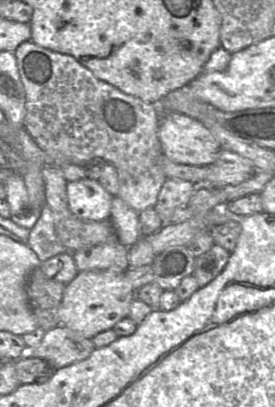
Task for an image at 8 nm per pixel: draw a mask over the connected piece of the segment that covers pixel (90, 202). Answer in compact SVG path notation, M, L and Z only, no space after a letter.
M94 179L68 182L66 195L70 211L84 220L110 219L113 195Z

